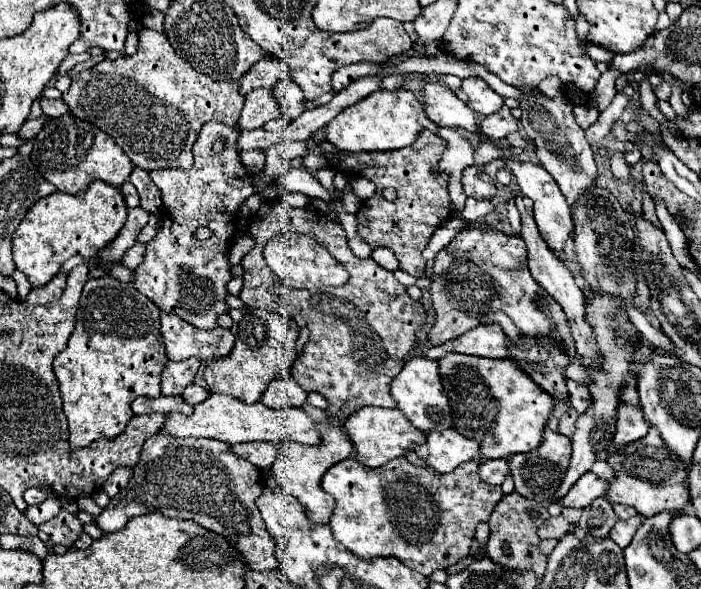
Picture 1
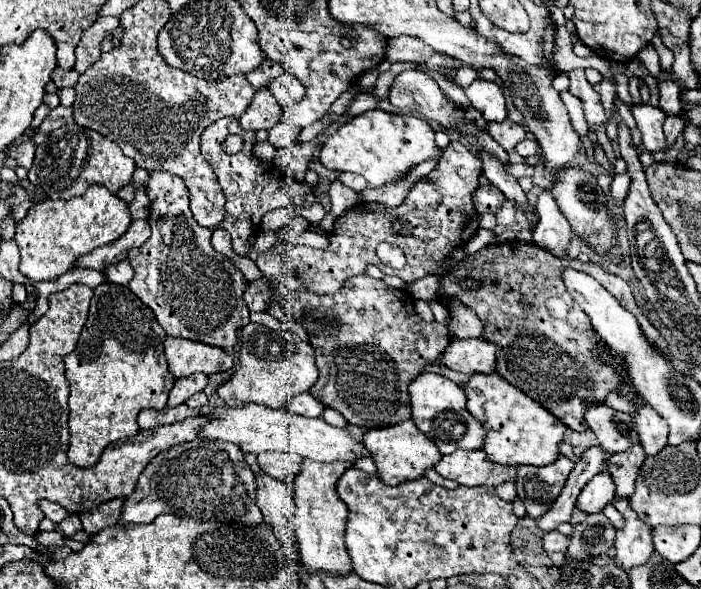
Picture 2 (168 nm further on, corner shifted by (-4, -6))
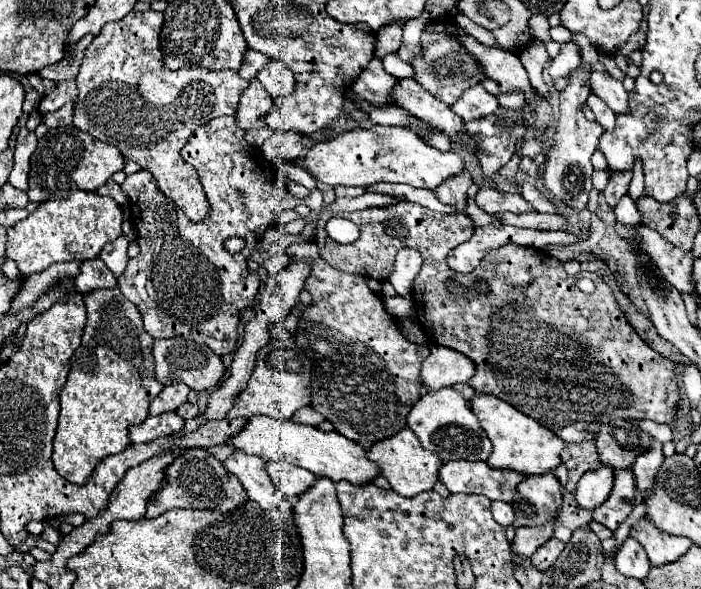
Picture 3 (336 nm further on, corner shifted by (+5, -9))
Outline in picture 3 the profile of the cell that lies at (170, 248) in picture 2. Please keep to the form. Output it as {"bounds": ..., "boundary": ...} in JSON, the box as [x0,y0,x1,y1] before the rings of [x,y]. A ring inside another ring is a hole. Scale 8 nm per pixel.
{"bounds":[118,117,322,357],"boundary":[[[218,117],[198,127],[188,137],[182,149],[182,157],[186,163],[192,163],[192,167],[200,177],[200,183],[204,185],[204,195],[210,205],[210,217],[198,223],[190,221],[180,207],[176,207],[172,201],[164,197],[164,193],[160,193],[156,179],[152,177],[150,171],[140,169],[134,175],[128,175],[120,187],[130,201],[132,223],[138,233],[136,241],[140,245],[140,255],[136,255],[134,259],[128,259],[126,271],[118,277],[118,287],[138,307],[144,321],[144,329],[154,339],[170,339],[170,337],[192,339],[208,345],[214,353],[222,357],[236,349],[240,311],[246,307],[252,307],[254,297],[260,289],[260,277],[256,279],[256,275],[250,273],[246,267],[246,261],[256,249],[260,237],[264,235],[266,229],[276,225],[276,219],[280,213],[294,209],[300,203],[308,205],[314,211],[320,211],[322,193],[314,189],[310,197],[304,200],[290,195],[284,189],[284,175],[270,161],[258,159],[258,153],[244,141],[244,129],[236,125],[234,117]],[[228,237],[244,237],[246,249],[236,255],[228,253],[224,249],[224,241]]]}

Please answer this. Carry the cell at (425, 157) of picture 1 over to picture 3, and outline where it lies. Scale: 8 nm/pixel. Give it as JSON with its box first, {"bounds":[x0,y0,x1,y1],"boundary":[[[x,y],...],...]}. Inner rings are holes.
{"bounds":[316,171,682,443],"boundary":[[[464,171],[460,177],[452,177],[452,181],[446,181],[444,185],[440,185],[440,189],[434,191],[434,193],[438,195],[440,203],[444,203],[444,205],[454,205],[454,207],[456,207],[456,211],[450,213],[450,215],[432,213],[430,209],[424,209],[424,207],[420,207],[418,203],[410,203],[410,201],[398,201],[398,203],[388,205],[388,207],[370,207],[370,209],[364,209],[364,211],[348,213],[348,215],[344,215],[344,217],[350,219],[350,221],[354,221],[354,223],[358,225],[358,229],[360,229],[360,237],[358,237],[354,243],[350,243],[350,245],[340,245],[340,243],[336,243],[334,239],[328,237],[328,233],[326,233],[324,227],[326,227],[328,219],[336,217],[336,213],[332,213],[332,211],[322,211],[322,213],[320,213],[320,219],[318,219],[318,233],[316,233],[316,245],[318,245],[318,249],[320,249],[320,257],[326,259],[334,269],[340,269],[340,271],[346,271],[346,273],[364,275],[364,277],[372,277],[372,279],[376,279],[376,281],[386,281],[388,275],[392,273],[394,257],[396,257],[396,253],[398,253],[402,247],[412,247],[412,249],[420,251],[424,263],[422,263],[422,271],[416,275],[416,279],[414,279],[414,283],[412,283],[412,301],[416,301],[416,303],[414,303],[414,311],[416,311],[418,323],[420,323],[422,329],[426,331],[428,339],[434,341],[436,345],[442,345],[442,347],[448,347],[448,349],[456,349],[456,351],[464,353],[466,357],[470,357],[470,359],[474,361],[474,365],[476,365],[476,375],[472,377],[472,381],[468,381],[468,385],[470,385],[476,393],[494,395],[494,397],[498,397],[498,399],[510,403],[512,407],[516,407],[516,409],[522,411],[524,415],[532,417],[534,421],[538,421],[540,425],[544,425],[546,429],[554,431],[564,443],[580,443],[580,441],[596,439],[598,429],[600,429],[602,425],[610,423],[610,421],[616,421],[616,419],[626,419],[626,421],[650,419],[650,421],[666,423],[666,425],[672,423],[674,417],[676,417],[676,409],[678,409],[678,405],[680,405],[680,399],[682,399],[682,397],[680,397],[678,383],[676,383],[676,375],[674,375],[674,363],[672,363],[670,359],[662,357],[660,353],[652,351],[652,349],[634,333],[634,329],[630,327],[630,323],[624,319],[624,313],[620,311],[620,307],[618,307],[618,303],[616,303],[616,299],[614,299],[614,295],[612,295],[612,289],[610,289],[598,275],[588,273],[588,271],[580,271],[576,277],[568,277],[566,271],[564,271],[564,267],[562,267],[562,263],[560,263],[558,259],[546,255],[544,251],[540,253],[540,251],[536,251],[536,249],[532,249],[532,247],[516,247],[516,245],[508,245],[508,247],[502,247],[502,249],[496,249],[496,251],[488,253],[488,255],[484,257],[484,261],[476,267],[476,271],[472,271],[472,273],[468,273],[468,275],[456,273],[456,271],[452,271],[452,269],[448,267],[448,263],[446,263],[448,251],[452,251],[452,247],[458,247],[460,243],[468,241],[470,235],[472,235],[472,231],[474,231],[474,225],[472,225],[470,217],[466,215],[466,191],[468,191],[470,185],[472,185],[472,177],[470,177],[468,171]],[[582,277],[588,277],[588,279],[594,281],[596,289],[594,289],[592,293],[582,293],[582,291],[578,289],[578,279],[582,279]],[[448,281],[460,281],[460,283],[468,289],[468,295],[456,297],[456,295],[448,289]],[[474,281],[486,281],[486,283],[488,283],[488,293],[486,293],[486,295],[478,295],[478,297],[482,297],[482,299],[476,299],[476,295],[472,295],[472,283],[474,283]]]}

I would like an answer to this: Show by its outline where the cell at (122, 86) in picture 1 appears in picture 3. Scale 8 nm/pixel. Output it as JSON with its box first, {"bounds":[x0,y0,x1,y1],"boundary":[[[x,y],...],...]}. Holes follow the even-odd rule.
{"bounds":[74,9,248,221],"boundary":[[[152,9],[144,13],[132,11],[122,17],[122,21],[108,23],[102,33],[88,45],[80,71],[76,75],[80,93],[76,97],[74,125],[104,143],[118,147],[118,151],[126,159],[136,161],[142,169],[150,171],[156,177],[160,191],[168,199],[172,199],[192,221],[202,221],[208,215],[208,203],[204,191],[200,189],[196,171],[186,161],[182,161],[180,149],[200,125],[206,125],[208,121],[222,115],[234,115],[240,93],[246,89],[248,81],[244,81],[236,71],[214,71],[200,67],[186,67],[178,71],[166,69],[164,55],[160,51],[162,23],[162,13],[156,13]]]}

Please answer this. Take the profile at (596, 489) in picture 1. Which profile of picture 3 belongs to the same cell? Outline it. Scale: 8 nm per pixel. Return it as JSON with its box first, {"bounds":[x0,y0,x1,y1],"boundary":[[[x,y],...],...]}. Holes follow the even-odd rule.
{"bounds":[576,467,614,509],"boundary":[[[600,467],[594,471],[586,471],[576,487],[576,501],[584,509],[596,509],[600,507],[614,485],[614,469],[612,467]]]}

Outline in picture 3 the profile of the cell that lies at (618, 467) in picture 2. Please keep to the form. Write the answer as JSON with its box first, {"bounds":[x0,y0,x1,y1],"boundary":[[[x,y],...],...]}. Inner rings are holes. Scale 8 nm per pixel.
{"bounds":[592,471,636,531],"boundary":[[[616,471],[614,489],[610,497],[592,513],[592,519],[610,531],[616,531],[618,525],[632,513],[636,503],[636,487],[632,471]]]}

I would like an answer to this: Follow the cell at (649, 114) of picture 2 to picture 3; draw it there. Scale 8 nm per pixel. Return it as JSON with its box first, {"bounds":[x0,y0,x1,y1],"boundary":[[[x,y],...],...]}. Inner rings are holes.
{"bounds":[590,71,628,113],"boundary":[[[596,71],[590,77],[590,87],[592,87],[594,95],[598,95],[602,101],[606,101],[614,109],[614,113],[628,111],[628,93],[622,87],[622,81],[614,79],[602,71]]]}

